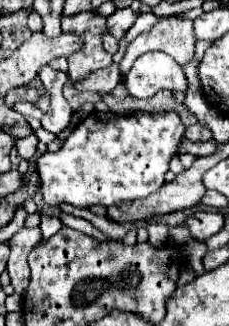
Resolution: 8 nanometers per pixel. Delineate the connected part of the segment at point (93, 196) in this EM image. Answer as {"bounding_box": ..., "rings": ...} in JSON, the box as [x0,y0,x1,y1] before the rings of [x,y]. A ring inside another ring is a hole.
{"bounding_box":[37,111,185,209],"rings":[[[93,111],[81,123],[77,123],[77,127],[71,131],[71,135],[57,153],[45,153],[37,157],[37,173],[41,179],[39,191],[45,203],[53,207],[59,207],[61,203],[85,209],[93,205],[113,207],[121,203],[131,203],[135,199],[143,199],[165,183],[165,173],[169,171],[169,163],[179,149],[183,133],[185,125],[181,123],[175,111],[157,113],[157,115],[135,111],[133,115],[127,117],[111,111]]]}

